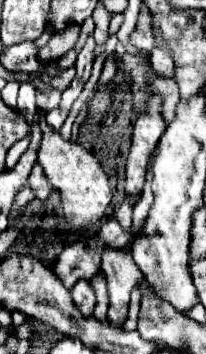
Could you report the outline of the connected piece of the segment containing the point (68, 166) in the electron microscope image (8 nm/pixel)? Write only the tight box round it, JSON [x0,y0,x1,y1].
[38,119,112,231]

